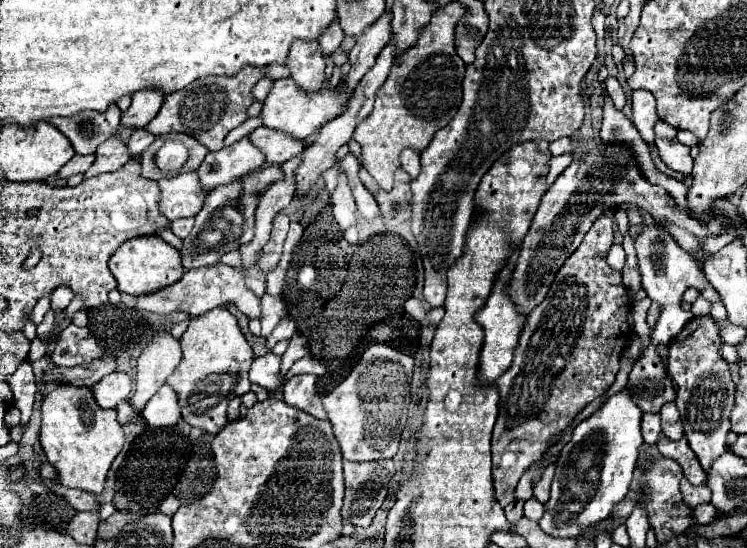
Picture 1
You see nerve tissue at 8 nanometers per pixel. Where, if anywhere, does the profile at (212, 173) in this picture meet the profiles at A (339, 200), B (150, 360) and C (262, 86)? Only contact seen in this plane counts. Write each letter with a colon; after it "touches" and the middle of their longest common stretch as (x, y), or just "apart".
A: apart
B: apart
C: apart

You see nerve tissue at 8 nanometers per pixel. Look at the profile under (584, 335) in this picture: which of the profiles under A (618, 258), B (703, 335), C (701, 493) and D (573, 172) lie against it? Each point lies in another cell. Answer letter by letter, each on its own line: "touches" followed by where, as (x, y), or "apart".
A: touches (608, 264)
B: apart
C: apart
D: touches (566, 260)

